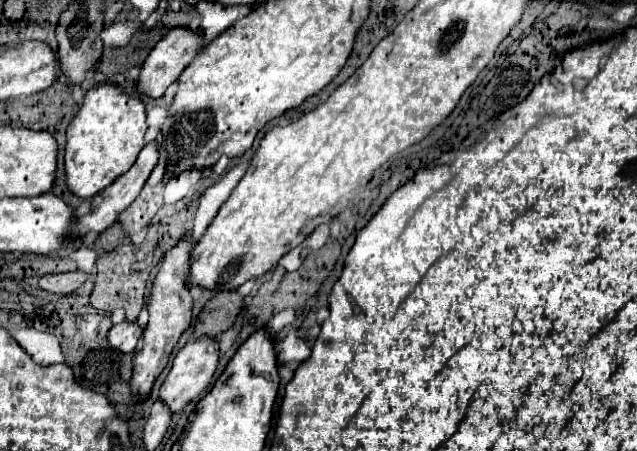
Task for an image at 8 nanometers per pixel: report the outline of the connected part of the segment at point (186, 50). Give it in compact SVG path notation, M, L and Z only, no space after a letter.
M172 28L148 54L148 58L144 60L142 68L140 68L140 76L136 80L136 92L140 96L148 96L148 98L160 98L164 96L166 88L178 80L178 76L182 74L182 70L190 64L190 60L202 50L202 38L200 32L192 32L188 28Z

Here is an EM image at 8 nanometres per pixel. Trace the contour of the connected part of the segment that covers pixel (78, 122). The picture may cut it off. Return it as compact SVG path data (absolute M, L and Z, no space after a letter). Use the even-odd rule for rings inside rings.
M100 84L88 90L66 134L68 142L66 142L66 154L64 154L64 168L66 168L68 190L78 198L92 198L98 192L102 192L118 176L130 170L138 152L144 148L144 134L146 134L146 108L138 96L128 96L126 92L122 92L120 86L112 86L112 84Z

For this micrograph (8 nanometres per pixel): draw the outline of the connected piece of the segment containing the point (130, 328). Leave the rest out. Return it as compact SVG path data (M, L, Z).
M120 322L110 328L108 332L108 344L120 352L134 352L138 348L138 342L142 338L142 326L136 322Z

